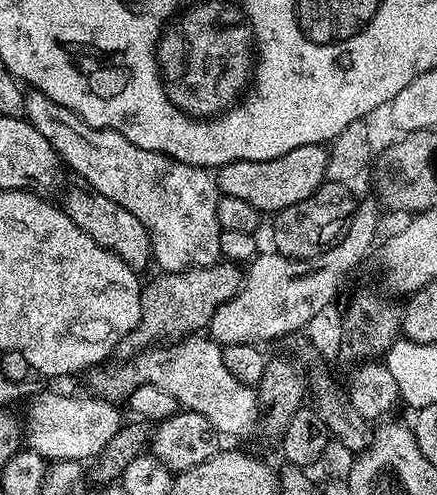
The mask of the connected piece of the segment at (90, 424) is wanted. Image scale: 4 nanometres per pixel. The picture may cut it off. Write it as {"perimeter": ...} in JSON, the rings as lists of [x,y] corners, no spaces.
{"perimeter":[[[39,394],[31,402],[25,416],[25,442],[32,450],[36,450],[43,459],[75,461],[82,463],[83,458],[94,460],[106,450],[107,446],[118,436],[119,429],[124,425],[125,418],[119,415],[114,401],[90,396],[91,398],[70,398],[67,394]]]}

